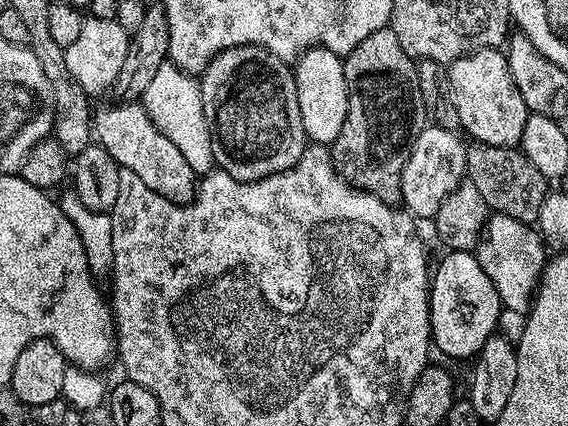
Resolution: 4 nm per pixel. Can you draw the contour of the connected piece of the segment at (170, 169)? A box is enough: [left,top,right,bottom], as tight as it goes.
[92,100,196,206]

